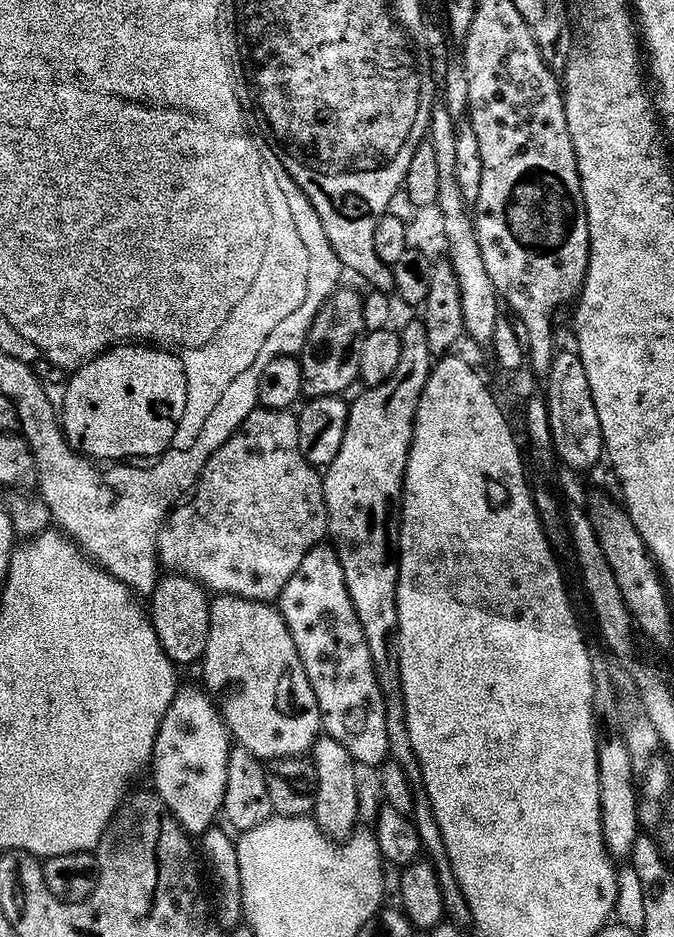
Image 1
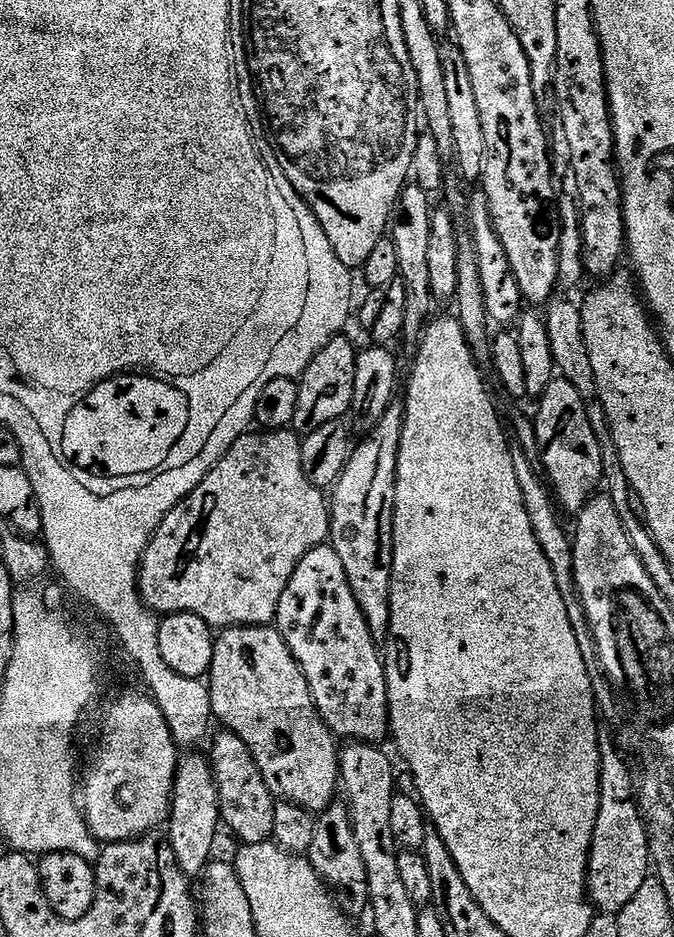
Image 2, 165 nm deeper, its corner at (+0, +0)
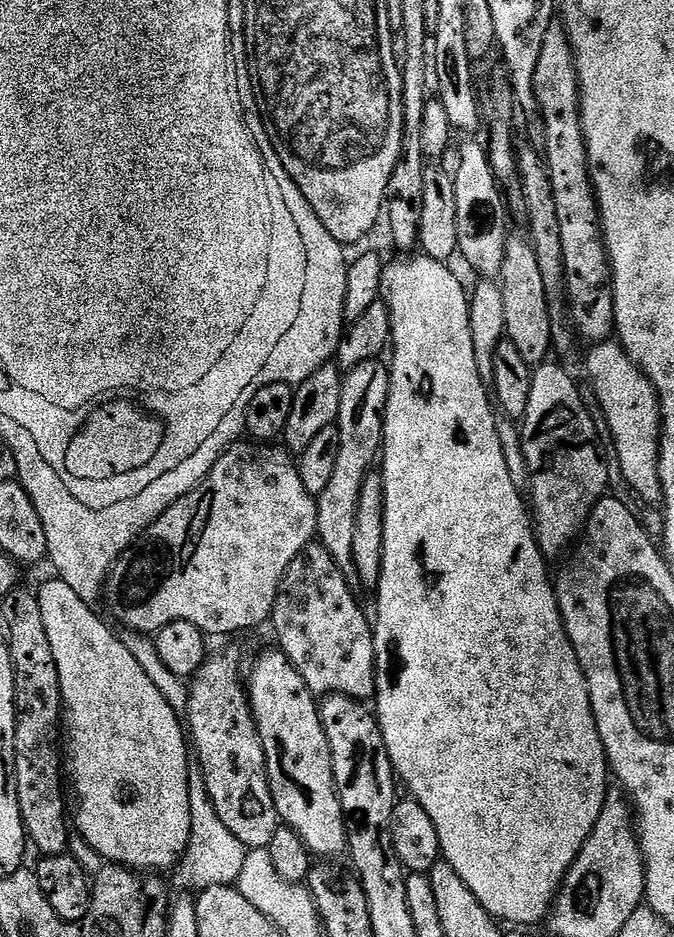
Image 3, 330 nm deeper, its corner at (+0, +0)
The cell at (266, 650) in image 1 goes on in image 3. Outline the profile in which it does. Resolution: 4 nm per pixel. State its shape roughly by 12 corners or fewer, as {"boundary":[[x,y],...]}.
{"boundary":[[279,650],[248,699],[281,821],[313,857],[348,846],[317,697]]}

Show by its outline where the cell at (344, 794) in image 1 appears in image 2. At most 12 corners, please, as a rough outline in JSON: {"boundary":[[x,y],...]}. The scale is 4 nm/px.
{"boundary":[[347,803],[316,816],[306,859],[341,912],[369,911]]}

